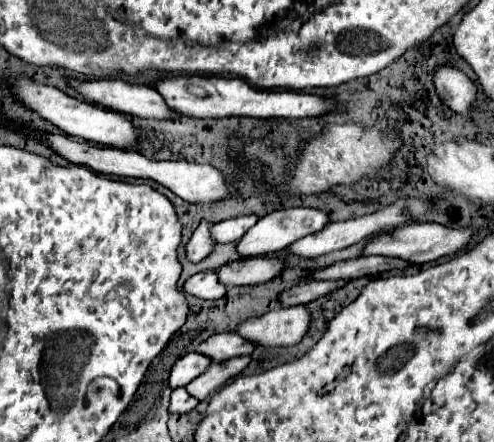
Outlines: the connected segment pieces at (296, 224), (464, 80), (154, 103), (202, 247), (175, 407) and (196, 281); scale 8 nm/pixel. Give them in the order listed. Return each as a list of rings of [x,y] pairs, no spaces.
[[[315,208],[277,210],[277,212],[271,212],[263,218],[259,218],[257,224],[247,230],[247,234],[237,242],[237,252],[239,252],[241,258],[255,258],[255,256],[279,252],[279,250],[285,250],[295,240],[321,230],[321,226],[325,226],[325,224],[329,224],[329,218],[325,218],[325,214],[321,210],[315,210]]]
[[[437,66],[433,82],[439,98],[453,112],[467,116],[475,102],[475,84],[455,66]]]
[[[67,78],[67,84],[77,90],[85,100],[101,104],[109,110],[139,116],[139,118],[173,118],[177,116],[157,90],[149,86],[137,86],[119,78],[101,80],[75,80]]]
[[[201,222],[201,226],[193,232],[191,240],[187,242],[185,246],[185,252],[187,252],[187,260],[189,262],[199,262],[203,260],[211,250],[213,250],[213,240],[209,236],[209,224],[207,222]]]
[[[175,388],[171,394],[171,404],[169,404],[169,412],[171,414],[187,414],[191,412],[199,402],[187,394],[185,388]]]
[[[199,272],[183,284],[183,290],[201,300],[219,300],[227,292],[227,286],[217,280],[215,272]]]

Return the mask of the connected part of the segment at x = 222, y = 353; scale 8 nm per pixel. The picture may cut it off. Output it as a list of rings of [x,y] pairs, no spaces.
[[[225,332],[225,334],[213,334],[213,336],[209,336],[209,340],[201,342],[201,346],[197,346],[195,352],[211,358],[211,362],[223,362],[227,358],[251,354],[253,348],[255,348],[253,342],[243,340],[235,332]]]

